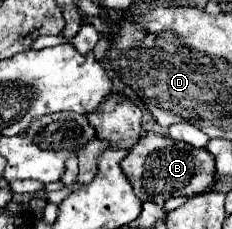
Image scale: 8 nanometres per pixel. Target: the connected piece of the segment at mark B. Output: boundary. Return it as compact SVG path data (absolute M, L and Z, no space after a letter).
M147 132L121 160L121 168L129 180L133 180L133 190L137 198L163 204L175 196L195 196L209 190L215 184L215 160L207 150L189 148L183 142L175 142L167 136Z

